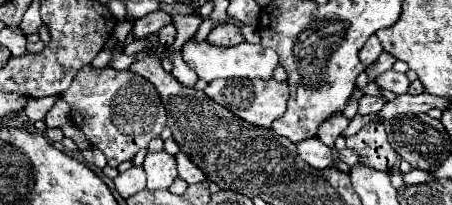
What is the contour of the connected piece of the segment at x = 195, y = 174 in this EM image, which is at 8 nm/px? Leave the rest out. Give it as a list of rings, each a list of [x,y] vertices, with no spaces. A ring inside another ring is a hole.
[[[177,152],[175,154],[175,162],[177,162],[177,172],[179,176],[189,182],[189,184],[195,184],[195,182],[203,182],[207,176],[183,154],[183,152]]]

